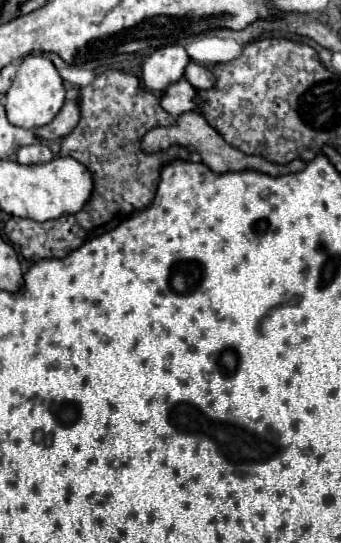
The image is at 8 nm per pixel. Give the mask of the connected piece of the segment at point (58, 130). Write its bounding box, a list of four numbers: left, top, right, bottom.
[36,98,80,142]

